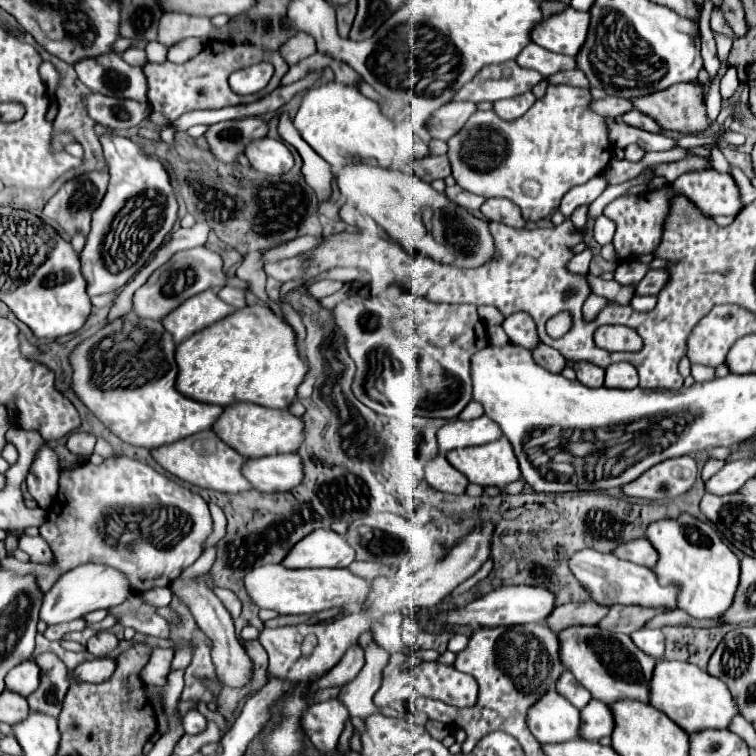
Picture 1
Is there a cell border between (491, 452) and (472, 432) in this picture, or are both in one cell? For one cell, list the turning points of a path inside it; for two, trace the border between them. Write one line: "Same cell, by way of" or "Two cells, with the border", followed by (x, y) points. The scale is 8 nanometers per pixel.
Two cells, with the border (445, 454), (454, 449), (491, 443), (504, 436)

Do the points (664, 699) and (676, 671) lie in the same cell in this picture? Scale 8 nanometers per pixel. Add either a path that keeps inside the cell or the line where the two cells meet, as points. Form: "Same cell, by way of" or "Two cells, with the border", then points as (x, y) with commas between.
Same cell, by way of (667, 684)

